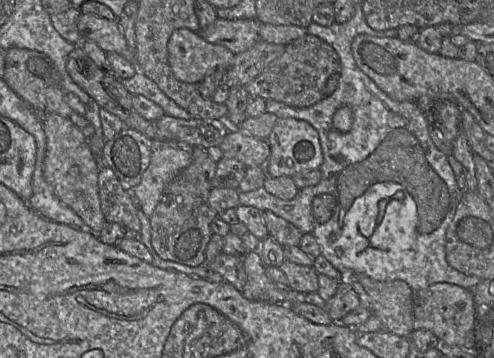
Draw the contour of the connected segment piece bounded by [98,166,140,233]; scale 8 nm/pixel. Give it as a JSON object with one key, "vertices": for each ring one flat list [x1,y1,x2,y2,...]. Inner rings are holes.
{"vertices":[[108,166,98,172,98,192,101,209,108,222,122,223,140,233,140,221,127,190]]}

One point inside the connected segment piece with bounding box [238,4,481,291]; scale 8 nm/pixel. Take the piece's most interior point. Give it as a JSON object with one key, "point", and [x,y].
{"point":[396,194]}

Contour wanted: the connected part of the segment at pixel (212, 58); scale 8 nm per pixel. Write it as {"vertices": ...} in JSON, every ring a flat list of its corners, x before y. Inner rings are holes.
{"vertices":[[175,30,168,41,170,69,181,82,197,84,218,68,233,65,235,54,222,45,205,41,198,32]]}

